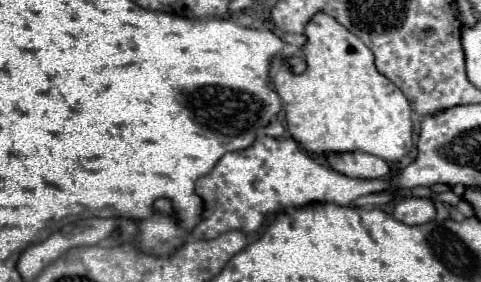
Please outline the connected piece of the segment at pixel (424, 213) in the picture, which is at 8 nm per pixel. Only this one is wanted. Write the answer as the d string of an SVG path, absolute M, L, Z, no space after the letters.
M404 198L394 208L394 218L408 226L420 226L434 220L436 208L426 198Z

